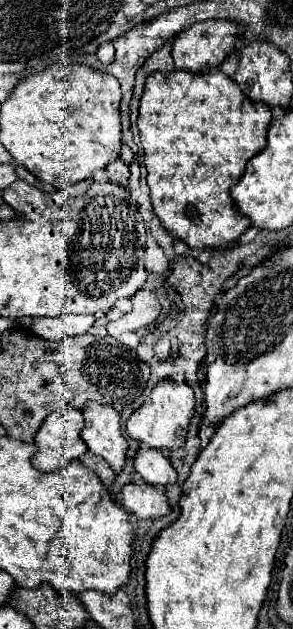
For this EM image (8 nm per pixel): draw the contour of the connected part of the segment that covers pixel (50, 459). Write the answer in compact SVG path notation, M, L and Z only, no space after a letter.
M64 408L64 410L54 410L40 426L40 430L36 432L34 444L38 446L38 452L32 458L32 466L36 470L42 472L54 472L58 468L62 468L66 462L70 460L78 460L88 448L84 444L84 440L80 438L80 430L84 428L84 416L80 410L76 408Z

